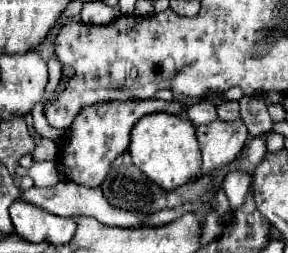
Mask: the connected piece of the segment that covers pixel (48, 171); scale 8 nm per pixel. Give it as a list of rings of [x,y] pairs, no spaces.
[[[55,161],[35,162],[29,169],[18,166],[16,176],[30,176],[37,187],[51,187],[61,180],[61,174]]]

